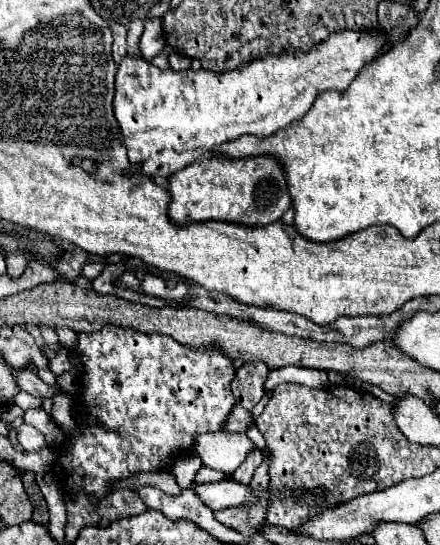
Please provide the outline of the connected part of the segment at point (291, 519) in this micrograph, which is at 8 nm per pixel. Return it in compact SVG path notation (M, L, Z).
M272 499L266 511L266 521L296 529L298 525L302 525L306 517L312 517L314 513L322 513L322 509L318 509L318 505L310 507L310 505L298 505L298 501Z

